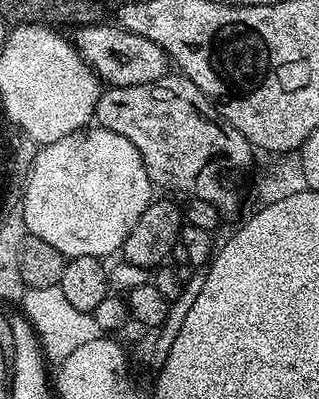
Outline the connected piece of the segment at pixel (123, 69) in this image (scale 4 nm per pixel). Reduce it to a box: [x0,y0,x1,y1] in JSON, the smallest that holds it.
[74,21,169,87]

